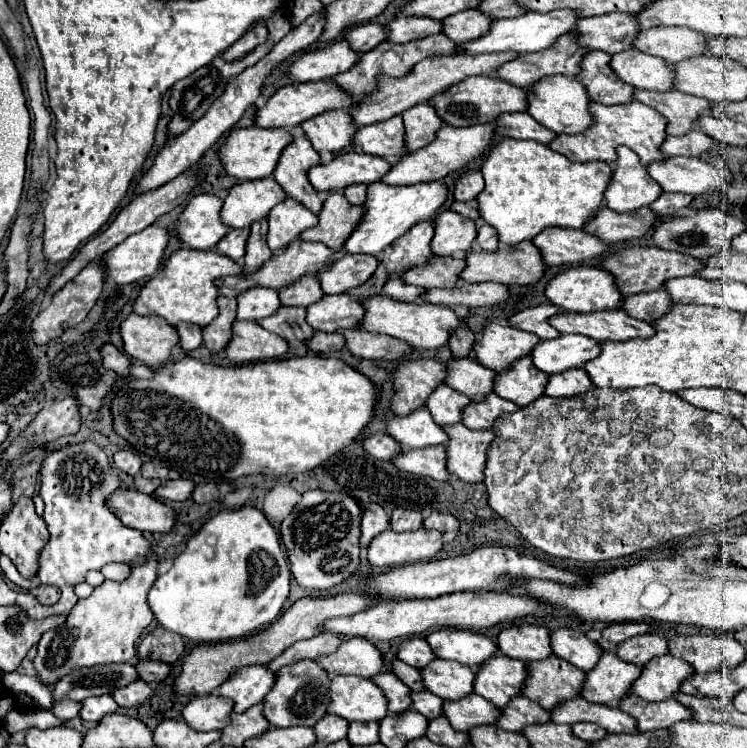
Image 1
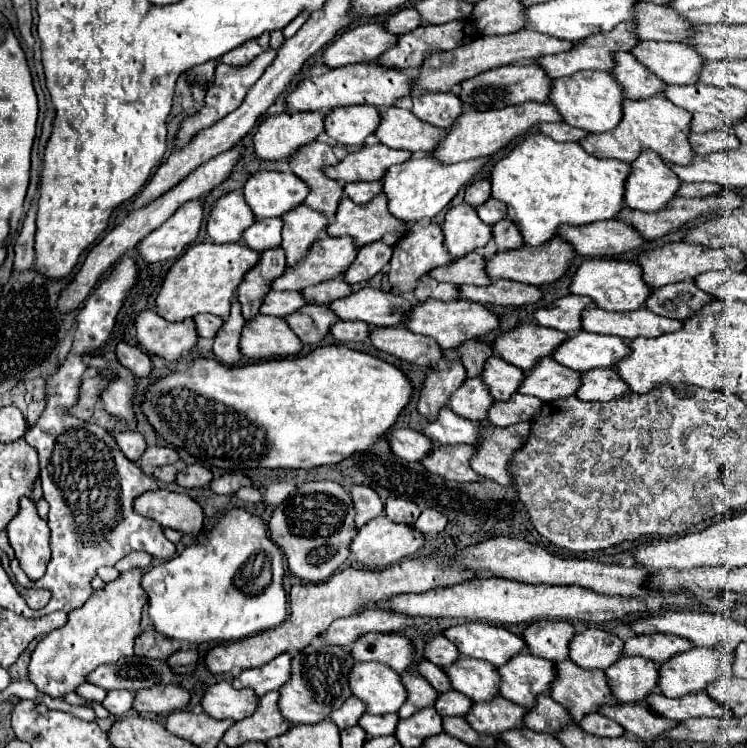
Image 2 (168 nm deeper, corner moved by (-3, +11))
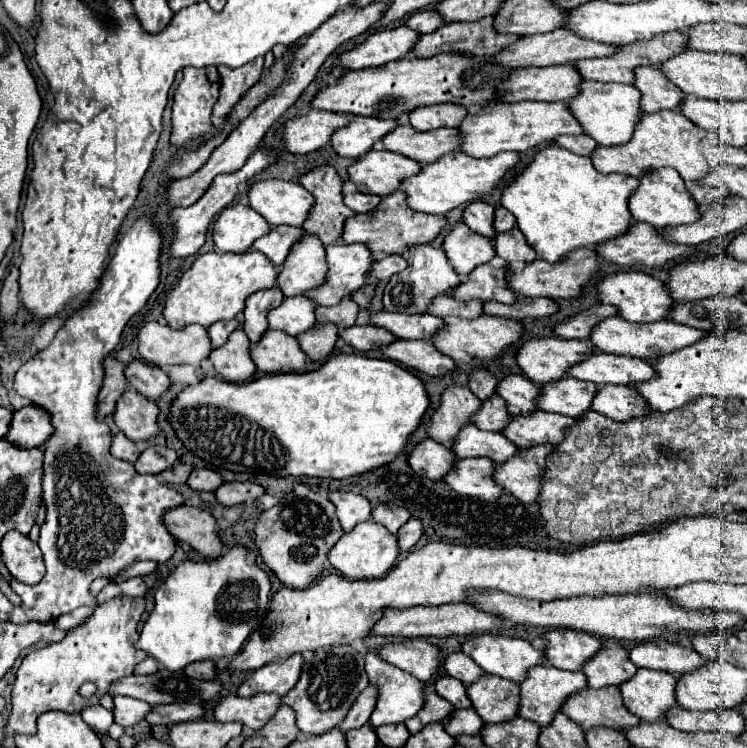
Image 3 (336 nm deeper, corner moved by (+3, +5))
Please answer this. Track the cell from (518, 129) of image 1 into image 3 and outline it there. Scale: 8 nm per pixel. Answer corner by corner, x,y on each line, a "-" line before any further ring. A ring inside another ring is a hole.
580,134
580,136
562,136
556,140
558,146
574,152
574,154
580,154
580,156
590,156
594,150
596,150
596,142
586,136
586,134

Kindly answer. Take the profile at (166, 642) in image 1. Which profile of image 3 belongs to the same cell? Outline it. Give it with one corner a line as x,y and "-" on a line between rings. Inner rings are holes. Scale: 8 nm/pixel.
146,658
144,662
140,662
140,664
134,668
134,674
146,676
146,674
154,674
156,670
158,670
158,662
154,662
154,658

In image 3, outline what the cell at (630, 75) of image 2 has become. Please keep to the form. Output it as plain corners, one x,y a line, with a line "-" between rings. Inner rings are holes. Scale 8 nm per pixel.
642,66
636,72
634,86
642,92
640,106
644,114
654,114
660,110
676,110
686,94
674,86
656,66

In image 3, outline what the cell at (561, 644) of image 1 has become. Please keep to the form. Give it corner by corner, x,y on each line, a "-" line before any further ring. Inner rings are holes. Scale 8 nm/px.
606,648
594,662
586,662
582,672
588,676
588,686
604,688
604,686
620,686
636,674
636,666
632,664
628,652
624,648

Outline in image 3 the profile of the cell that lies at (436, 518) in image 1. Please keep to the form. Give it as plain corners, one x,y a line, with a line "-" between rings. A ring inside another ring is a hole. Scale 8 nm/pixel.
410,518
400,530
398,530
398,548
400,552
408,552
422,536
422,524
416,518

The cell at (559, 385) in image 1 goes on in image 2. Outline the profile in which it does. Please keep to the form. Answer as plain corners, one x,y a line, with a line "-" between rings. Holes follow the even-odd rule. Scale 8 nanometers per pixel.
594,368
580,374
580,388
576,396
580,400
612,400
628,392
628,386
612,368

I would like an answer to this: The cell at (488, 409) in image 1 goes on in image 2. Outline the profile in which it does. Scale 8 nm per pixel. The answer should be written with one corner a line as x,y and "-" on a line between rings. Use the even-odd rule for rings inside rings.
512,394
510,400
504,402
492,402
488,408
488,422
494,426
510,426
516,422
532,420
532,416
542,408
542,400
524,396
524,394

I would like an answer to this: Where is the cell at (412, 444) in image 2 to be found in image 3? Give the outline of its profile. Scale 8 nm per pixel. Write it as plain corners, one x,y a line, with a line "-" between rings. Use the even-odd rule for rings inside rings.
426,438
414,446
414,450
408,454
408,462
418,476
438,482
454,468
458,458
450,448

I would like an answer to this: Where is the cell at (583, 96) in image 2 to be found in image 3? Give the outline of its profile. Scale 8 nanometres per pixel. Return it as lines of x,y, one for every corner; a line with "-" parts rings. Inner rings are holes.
582,82
580,94
568,102
574,116
582,124
584,132
592,136
600,146
620,146
630,142
634,126
638,124
640,110
640,90
632,84
604,84
604,82

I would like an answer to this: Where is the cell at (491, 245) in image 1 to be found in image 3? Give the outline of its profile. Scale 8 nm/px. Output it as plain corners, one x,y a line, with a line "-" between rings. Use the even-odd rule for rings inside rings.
512,228
510,232
500,232
494,240
496,254
504,258
506,262
534,262
538,256
532,250
532,246
526,242
526,236
518,230

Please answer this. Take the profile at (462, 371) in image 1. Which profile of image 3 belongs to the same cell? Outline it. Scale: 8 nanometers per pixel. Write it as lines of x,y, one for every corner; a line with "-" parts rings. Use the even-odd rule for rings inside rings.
512,374
512,376
506,376
504,380
500,380
498,394
508,402
508,410
512,416
532,414
538,410
536,402
538,402
540,386
530,382
522,374

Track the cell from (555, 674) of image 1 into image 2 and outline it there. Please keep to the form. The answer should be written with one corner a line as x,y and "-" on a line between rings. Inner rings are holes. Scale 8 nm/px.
572,660
556,662
556,678
548,694
562,704
576,722
582,720
584,714
596,712
602,704
616,702
604,672
580,668

